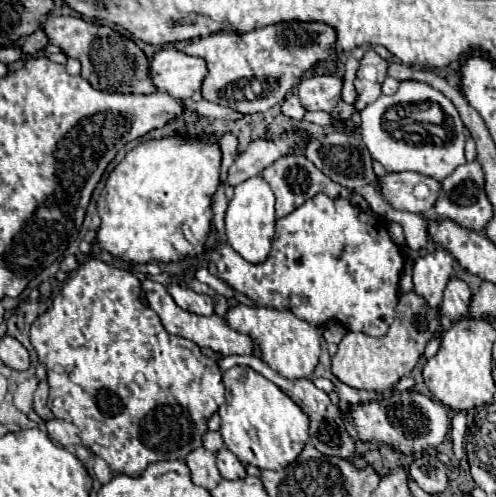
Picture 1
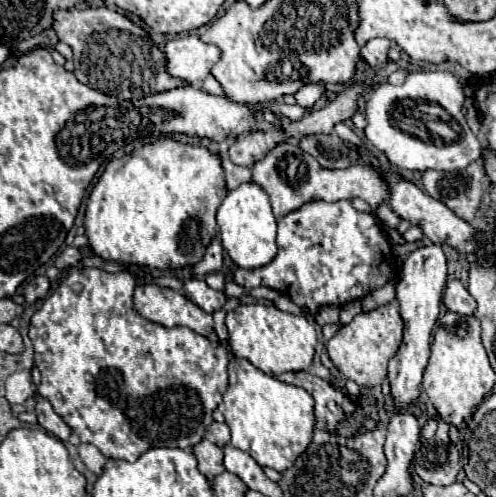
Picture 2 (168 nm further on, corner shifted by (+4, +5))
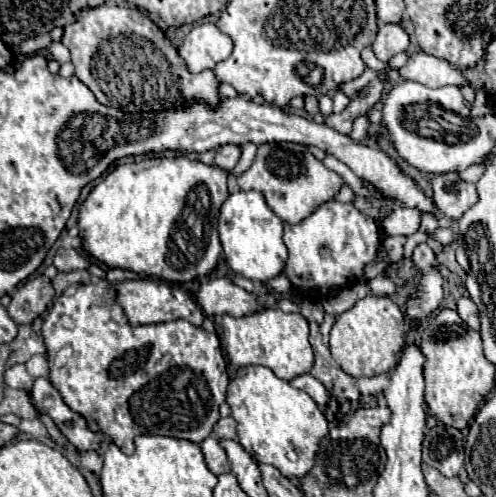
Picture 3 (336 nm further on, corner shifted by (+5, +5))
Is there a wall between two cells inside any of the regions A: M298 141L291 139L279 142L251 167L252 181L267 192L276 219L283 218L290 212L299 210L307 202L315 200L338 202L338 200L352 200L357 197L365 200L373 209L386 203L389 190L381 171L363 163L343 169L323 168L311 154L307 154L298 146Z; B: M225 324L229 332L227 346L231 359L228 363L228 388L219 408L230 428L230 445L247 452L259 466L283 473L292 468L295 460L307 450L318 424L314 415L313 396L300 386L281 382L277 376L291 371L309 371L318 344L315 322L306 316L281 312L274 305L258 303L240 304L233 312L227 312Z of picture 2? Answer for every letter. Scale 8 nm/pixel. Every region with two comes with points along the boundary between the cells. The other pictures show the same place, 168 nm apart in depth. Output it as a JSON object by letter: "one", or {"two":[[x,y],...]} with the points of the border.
{"A":"one","B":{"two":[[231,356],[244,357],[256,367],[276,377]]}}

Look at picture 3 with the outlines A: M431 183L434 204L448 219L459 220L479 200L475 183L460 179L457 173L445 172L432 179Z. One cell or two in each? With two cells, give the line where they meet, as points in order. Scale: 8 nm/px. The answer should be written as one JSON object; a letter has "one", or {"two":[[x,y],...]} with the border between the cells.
{"A":"one"}

